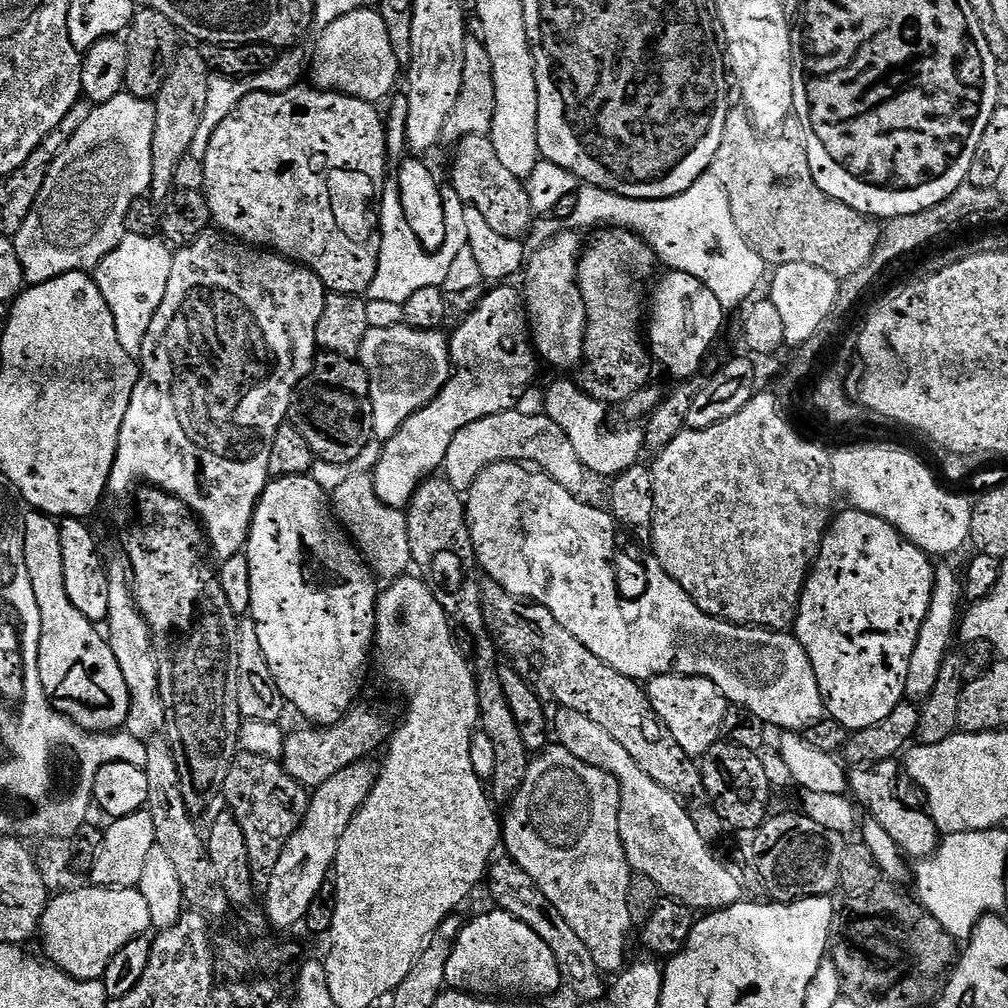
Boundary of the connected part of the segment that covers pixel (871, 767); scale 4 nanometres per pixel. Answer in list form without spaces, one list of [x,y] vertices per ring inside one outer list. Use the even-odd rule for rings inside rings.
[[[896,760],[857,764],[847,773],[848,788],[854,797],[855,803],[863,811],[865,808],[868,811],[867,815],[876,820],[878,826],[882,826],[882,830],[886,830],[886,834],[890,834],[890,838],[894,838],[894,842],[905,857],[923,858],[931,856],[936,850],[936,845],[942,839],[941,833],[927,811],[920,809],[919,812],[916,808],[907,808],[900,801],[900,796],[896,793],[896,775],[899,772],[901,775],[902,768]]]

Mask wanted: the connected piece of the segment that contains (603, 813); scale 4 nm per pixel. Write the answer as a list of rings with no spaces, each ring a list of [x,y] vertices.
[[[552,742],[529,759],[526,776],[522,778],[522,784],[518,786],[518,790],[508,801],[506,811],[508,813],[503,813],[502,816],[503,851],[511,856],[515,864],[522,866],[522,870],[526,870],[526,874],[530,874],[530,878],[534,878],[538,890],[542,890],[542,894],[546,894],[546,898],[550,898],[550,902],[554,902],[558,914],[562,914],[562,918],[566,918],[566,922],[574,929],[574,934],[578,934],[578,938],[582,938],[582,942],[586,942],[590,954],[594,954],[594,962],[598,962],[601,973],[619,973],[626,964],[624,951],[628,948],[628,931],[633,931],[634,928],[632,915],[626,902],[626,894],[630,890],[630,878],[634,873],[628,866],[628,859],[620,837],[620,784],[608,772],[582,762],[582,758],[574,758],[574,754],[570,754],[570,750],[566,750],[558,742]]]

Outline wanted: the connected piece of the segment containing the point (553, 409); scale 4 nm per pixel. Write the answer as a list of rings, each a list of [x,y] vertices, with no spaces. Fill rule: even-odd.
[[[575,379],[556,381],[546,394],[544,406],[545,415],[548,415],[556,426],[561,427],[562,434],[566,434],[566,438],[570,438],[570,443],[574,445],[574,451],[578,454],[582,466],[591,475],[593,472],[596,476],[615,478],[621,472],[641,463],[640,452],[645,451],[643,427],[624,426],[628,428],[611,432],[607,424],[609,405],[584,391]]]

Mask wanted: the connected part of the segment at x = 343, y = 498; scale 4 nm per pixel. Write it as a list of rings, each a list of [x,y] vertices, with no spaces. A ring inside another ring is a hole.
[[[371,475],[346,477],[330,492],[330,508],[352,543],[360,549],[368,567],[381,581],[399,580],[413,567],[408,517],[403,511],[384,505],[376,497],[375,482]]]

